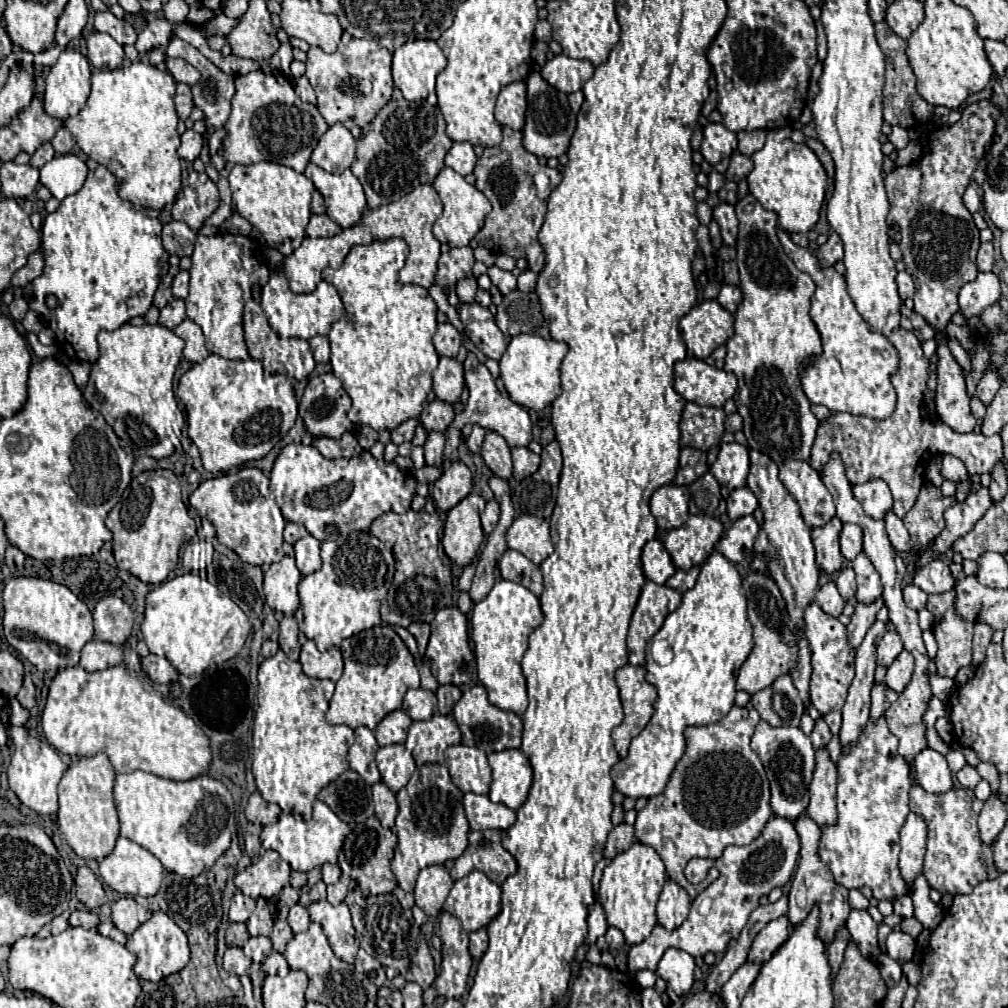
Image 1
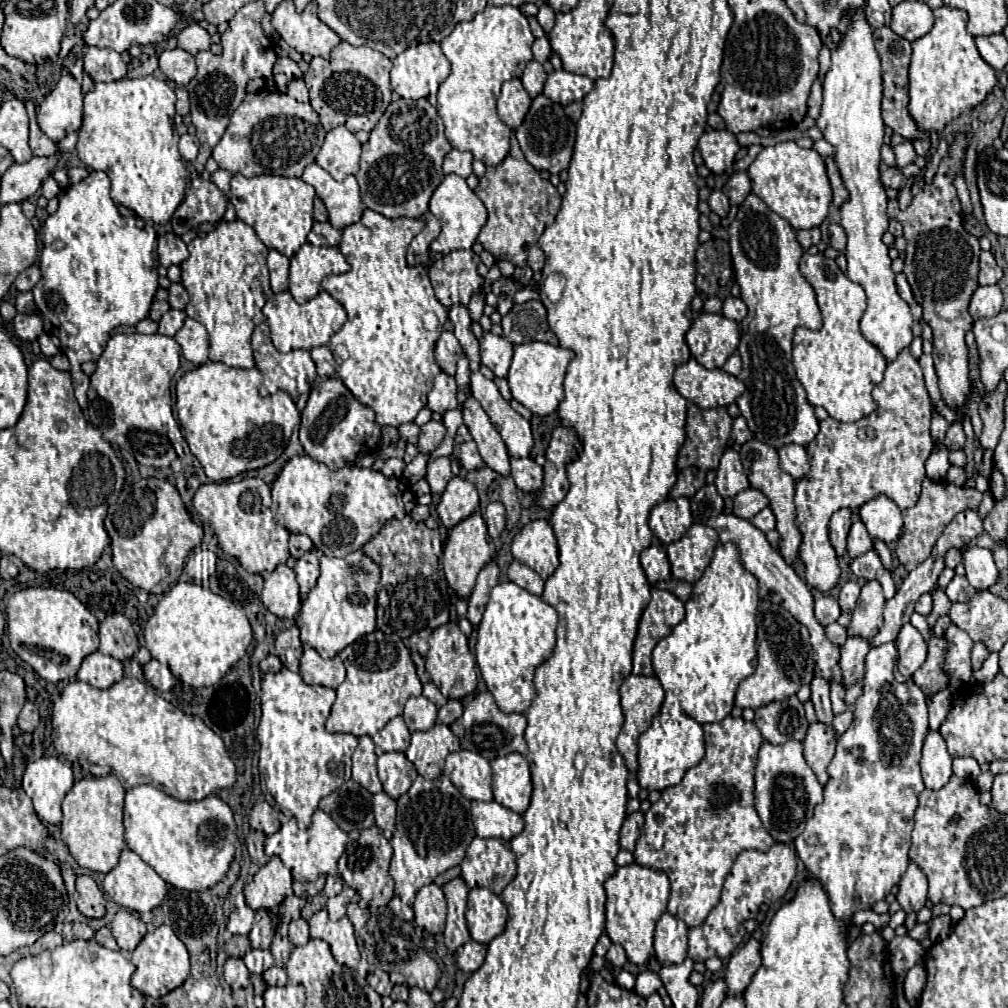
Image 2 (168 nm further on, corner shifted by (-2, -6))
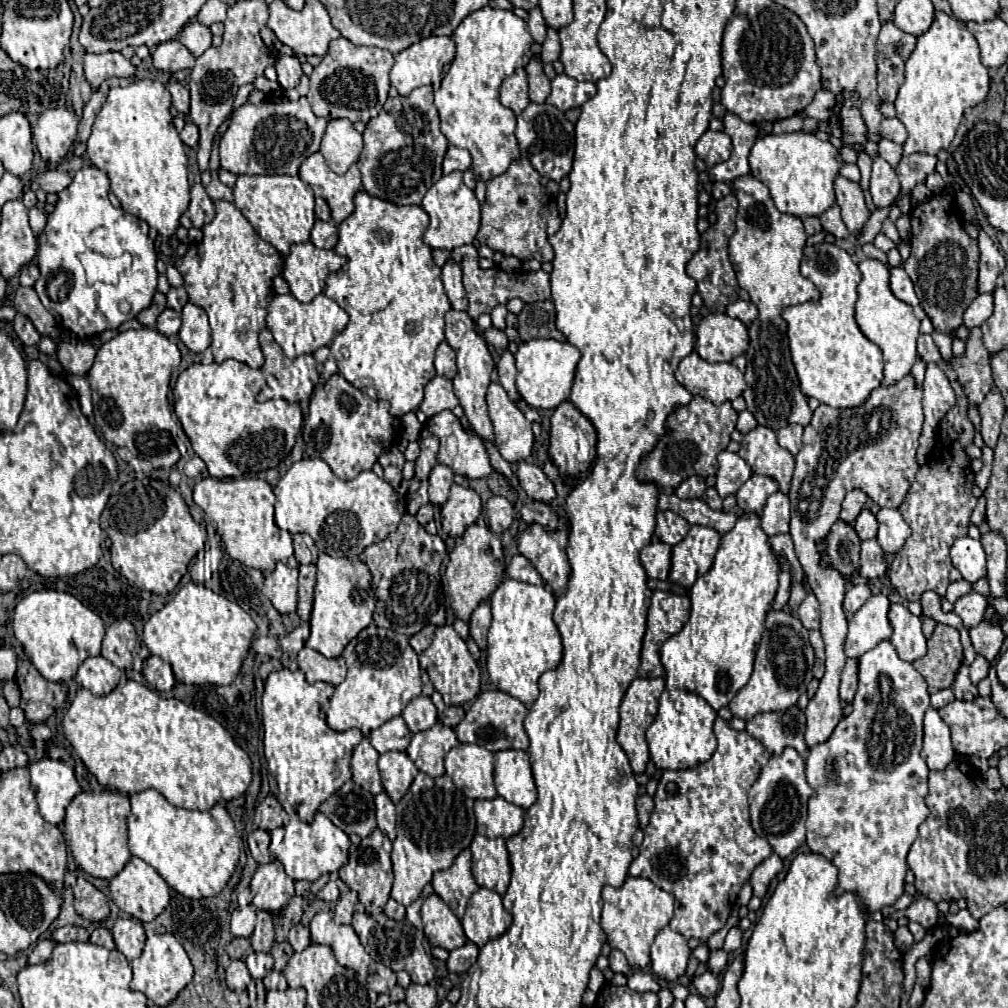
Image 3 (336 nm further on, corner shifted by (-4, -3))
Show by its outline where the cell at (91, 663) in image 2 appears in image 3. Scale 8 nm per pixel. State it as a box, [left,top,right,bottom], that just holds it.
[76,655,122,695]

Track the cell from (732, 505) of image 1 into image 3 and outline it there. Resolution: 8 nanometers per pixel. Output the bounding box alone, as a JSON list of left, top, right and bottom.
[736,475,778,513]

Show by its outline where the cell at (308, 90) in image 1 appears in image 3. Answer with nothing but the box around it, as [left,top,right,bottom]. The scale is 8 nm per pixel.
[274,55,302,89]

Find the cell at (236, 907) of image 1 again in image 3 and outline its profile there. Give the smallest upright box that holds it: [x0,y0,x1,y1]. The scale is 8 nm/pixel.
[232,905,256,937]

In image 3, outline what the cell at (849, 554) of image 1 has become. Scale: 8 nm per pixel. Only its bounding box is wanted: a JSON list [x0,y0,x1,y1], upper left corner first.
[854,509,878,541]

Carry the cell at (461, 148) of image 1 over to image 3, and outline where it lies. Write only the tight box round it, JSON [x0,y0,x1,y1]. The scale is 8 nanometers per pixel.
[444,145,472,173]

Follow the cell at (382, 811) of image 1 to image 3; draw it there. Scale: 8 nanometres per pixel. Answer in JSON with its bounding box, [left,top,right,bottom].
[376,793,396,841]

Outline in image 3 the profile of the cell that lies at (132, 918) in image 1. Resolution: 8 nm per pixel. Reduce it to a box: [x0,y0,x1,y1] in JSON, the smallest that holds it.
[112,919,146,961]

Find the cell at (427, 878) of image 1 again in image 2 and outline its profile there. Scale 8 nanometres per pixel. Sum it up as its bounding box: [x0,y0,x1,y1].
[414,884,446,936]

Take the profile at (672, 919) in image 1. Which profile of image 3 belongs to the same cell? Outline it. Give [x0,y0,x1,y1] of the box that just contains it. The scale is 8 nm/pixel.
[652,927,692,981]

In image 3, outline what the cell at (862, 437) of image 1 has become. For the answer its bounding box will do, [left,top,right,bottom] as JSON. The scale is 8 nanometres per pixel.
[790,373,924,747]

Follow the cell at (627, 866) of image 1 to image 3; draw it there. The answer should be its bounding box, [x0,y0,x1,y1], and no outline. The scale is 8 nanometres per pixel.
[602,877,674,967]

